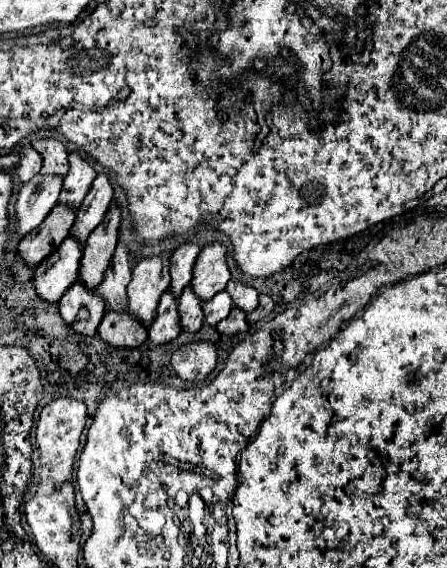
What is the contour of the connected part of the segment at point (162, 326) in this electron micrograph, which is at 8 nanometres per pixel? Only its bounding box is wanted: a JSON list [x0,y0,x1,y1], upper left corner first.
[149,292,181,344]

